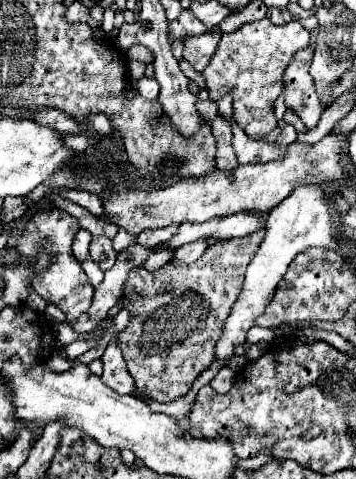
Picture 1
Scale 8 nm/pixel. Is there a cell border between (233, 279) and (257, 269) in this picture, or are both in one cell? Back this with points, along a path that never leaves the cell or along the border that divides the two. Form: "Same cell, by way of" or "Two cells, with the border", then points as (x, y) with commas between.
Two cells, with the border (228, 319), (236, 300), (241, 296), (247, 265), (254, 258), (256, 252), (258, 252), (266, 231)

